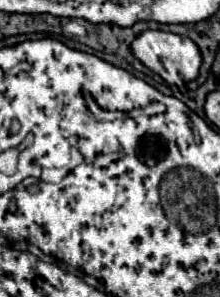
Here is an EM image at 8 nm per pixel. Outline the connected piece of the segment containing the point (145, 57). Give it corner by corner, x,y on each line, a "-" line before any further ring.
147,29
133,39
131,51
141,63
145,63
151,71
159,73
167,83
181,85
181,83
189,83
189,81
197,79
197,75
199,75
201,53
199,53
199,47
189,37
181,37
181,35
175,35
169,31
159,31
159,29
155,29
155,31

